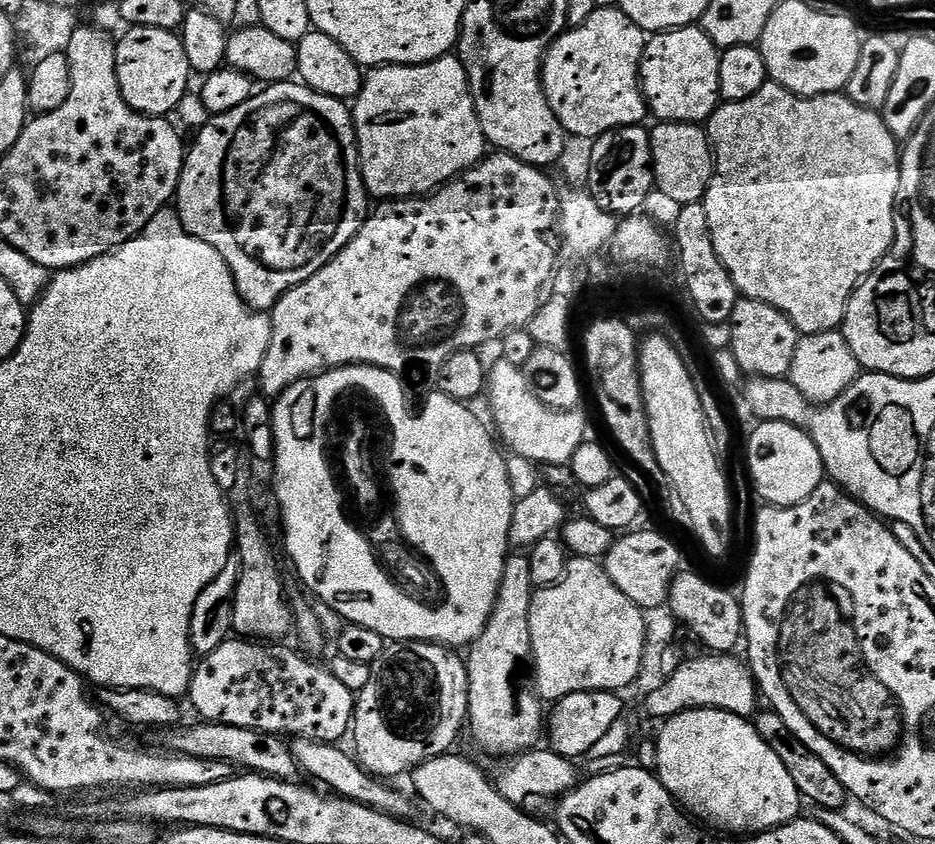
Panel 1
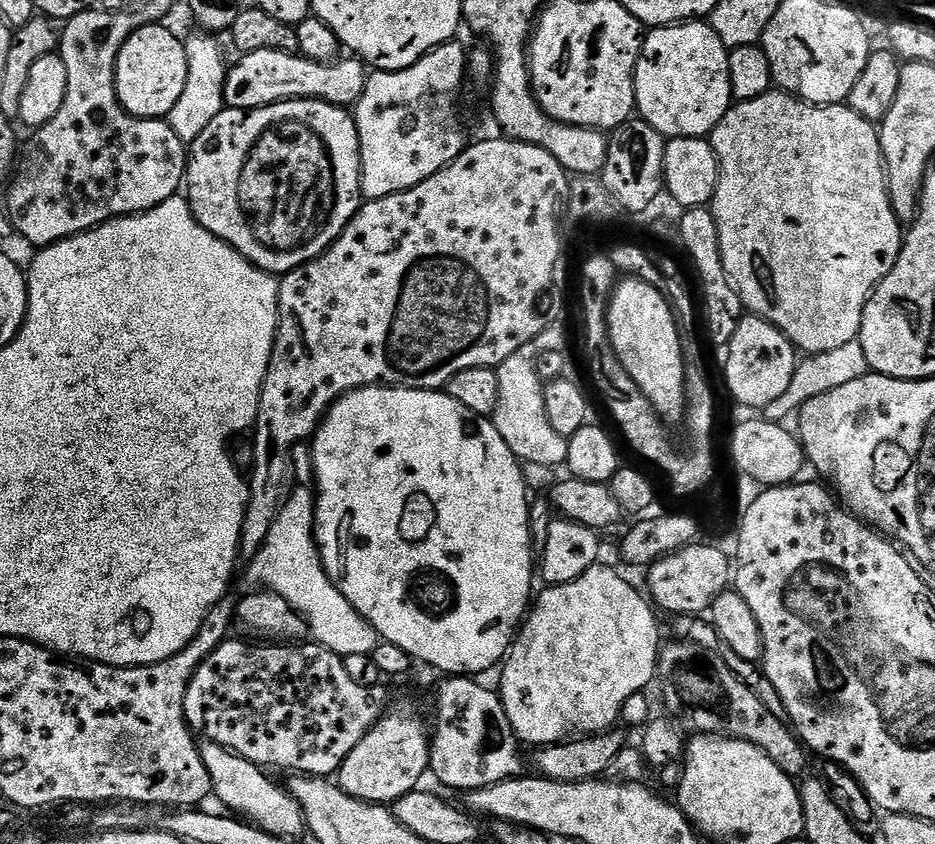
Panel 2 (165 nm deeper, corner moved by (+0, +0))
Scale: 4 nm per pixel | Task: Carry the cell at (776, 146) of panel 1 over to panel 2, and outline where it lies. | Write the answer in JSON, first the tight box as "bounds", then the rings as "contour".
{"bounds":[710,90,902,354],"contour":[[[769,90],[753,100],[733,103],[712,131],[710,143],[716,155],[716,164],[720,167],[720,174],[716,178],[716,192],[711,198],[710,207],[718,230],[718,246],[724,273],[728,275],[732,289],[740,295],[741,305],[751,315],[760,316],[773,324],[792,343],[793,348],[804,354],[822,354],[857,339],[868,297],[880,285],[882,278],[886,278],[886,274],[894,270],[902,243],[902,222],[894,214],[888,197],[888,181],[877,125],[862,118],[862,114],[849,108],[847,103],[805,104],[803,100],[783,90]]]}

